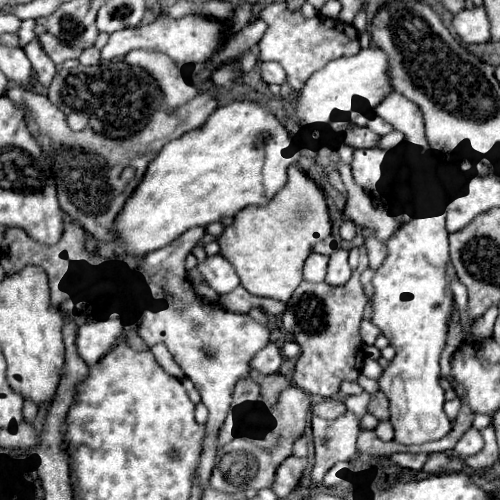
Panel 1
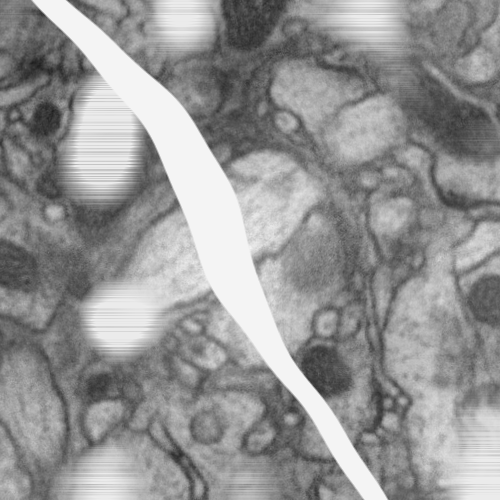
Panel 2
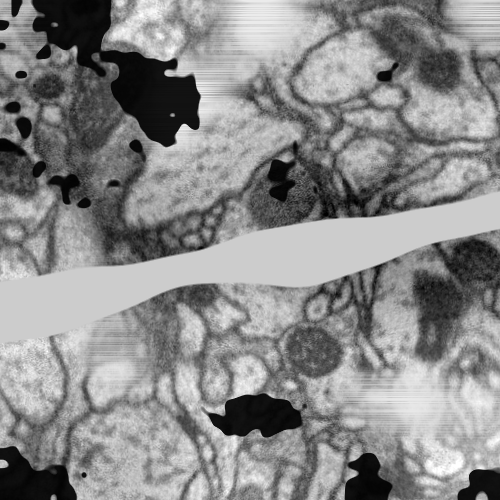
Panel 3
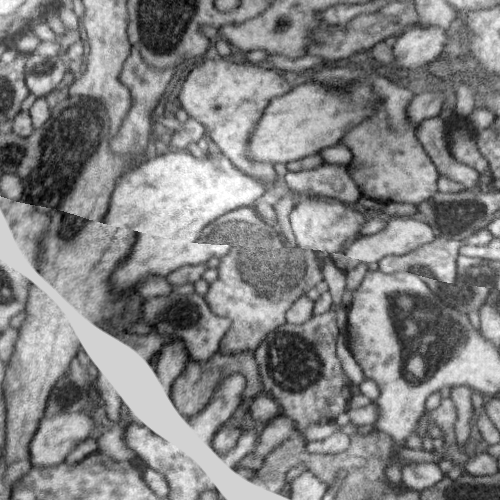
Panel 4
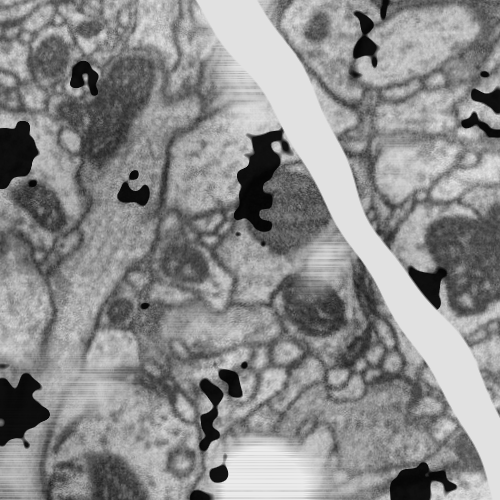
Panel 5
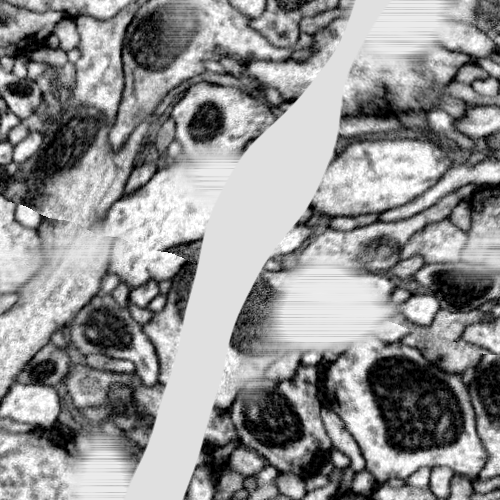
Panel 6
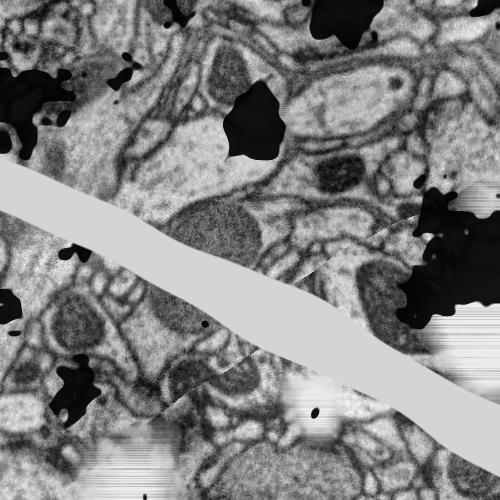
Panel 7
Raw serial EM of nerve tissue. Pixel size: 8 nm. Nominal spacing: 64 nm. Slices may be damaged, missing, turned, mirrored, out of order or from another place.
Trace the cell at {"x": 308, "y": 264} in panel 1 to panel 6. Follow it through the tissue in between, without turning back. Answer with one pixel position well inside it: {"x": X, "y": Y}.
{"x": 283, "y": 370}

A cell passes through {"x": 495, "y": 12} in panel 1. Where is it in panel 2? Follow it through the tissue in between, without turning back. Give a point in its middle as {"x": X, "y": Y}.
{"x": 499, "y": 37}

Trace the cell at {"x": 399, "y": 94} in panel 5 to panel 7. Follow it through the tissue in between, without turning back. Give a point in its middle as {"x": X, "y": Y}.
{"x": 309, "y": 146}

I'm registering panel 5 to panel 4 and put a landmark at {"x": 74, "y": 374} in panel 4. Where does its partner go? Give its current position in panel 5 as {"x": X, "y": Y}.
{"x": 116, "y": 294}

